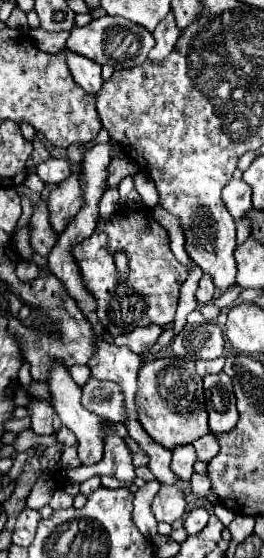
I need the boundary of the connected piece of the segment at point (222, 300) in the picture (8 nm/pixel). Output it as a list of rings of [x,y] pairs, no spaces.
[[[234,287],[234,289],[230,289],[230,291],[226,291],[226,293],[222,293],[222,295],[218,295],[218,297],[214,297],[210,303],[212,305],[216,305],[222,309],[222,307],[232,307],[234,303],[236,303],[236,295],[242,291],[242,287]]]

